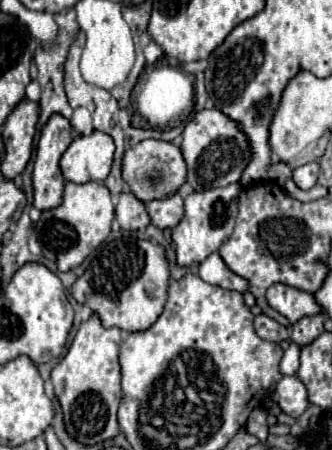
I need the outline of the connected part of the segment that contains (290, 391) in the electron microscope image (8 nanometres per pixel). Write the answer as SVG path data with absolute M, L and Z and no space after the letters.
M282 377L276 385L276 401L286 415L296 419L308 407L306 387L298 381L298 377Z

